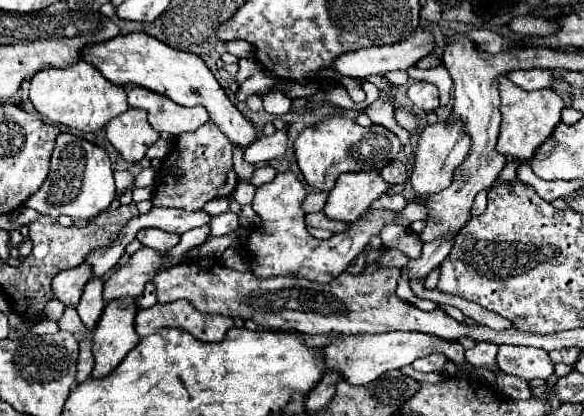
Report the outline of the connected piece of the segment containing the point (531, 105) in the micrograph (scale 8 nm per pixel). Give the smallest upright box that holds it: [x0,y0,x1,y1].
[496,75,564,159]

